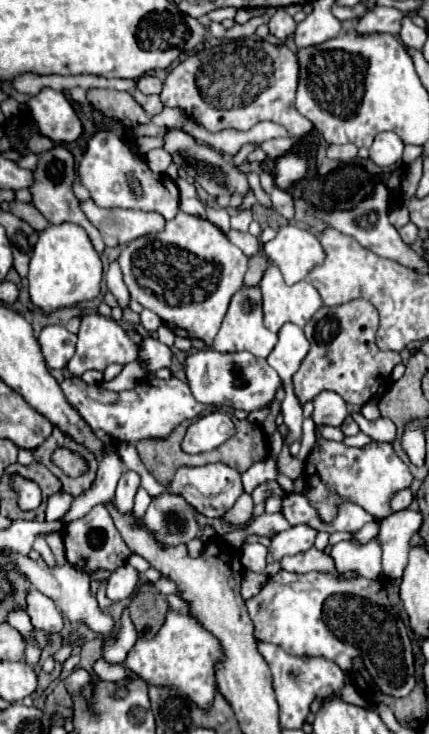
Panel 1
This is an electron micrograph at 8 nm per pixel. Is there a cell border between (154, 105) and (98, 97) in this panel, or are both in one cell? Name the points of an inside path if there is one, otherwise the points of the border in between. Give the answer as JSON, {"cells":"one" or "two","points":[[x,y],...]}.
{"cells":"two","points":[[133,93],[136,102],[151,117]]}

